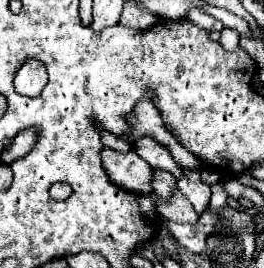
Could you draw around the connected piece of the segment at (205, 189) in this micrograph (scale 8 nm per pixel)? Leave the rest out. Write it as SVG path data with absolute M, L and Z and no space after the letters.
M186 170L186 174L178 180L178 188L192 202L192 206L194 206L194 210L198 214L202 214L208 208L210 186L206 186L200 180L200 172L198 170Z

